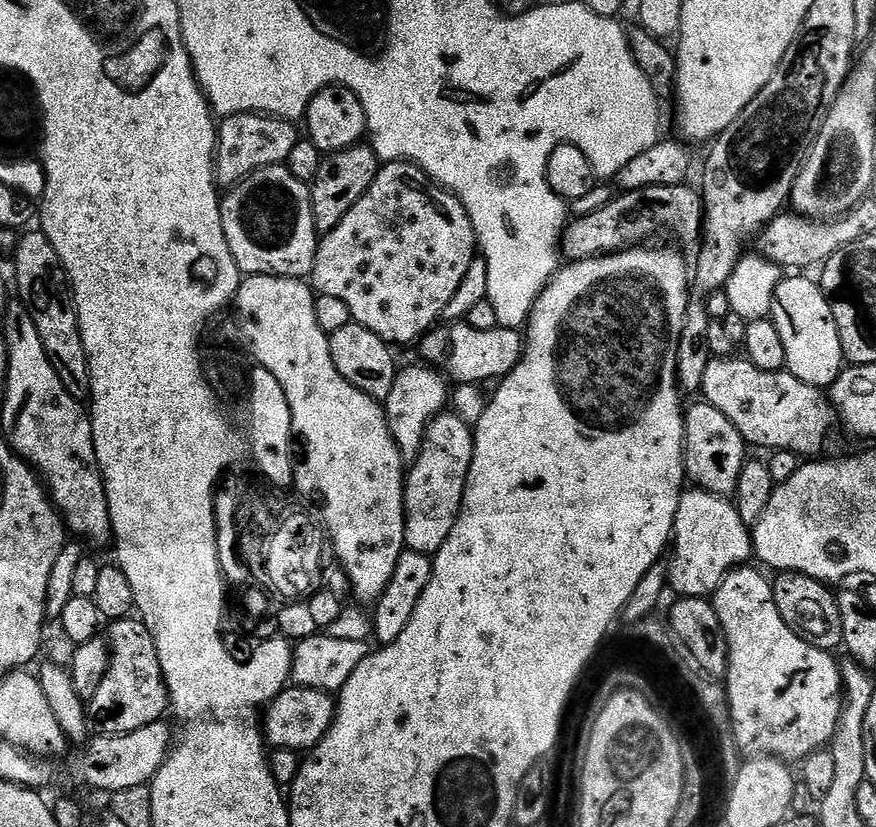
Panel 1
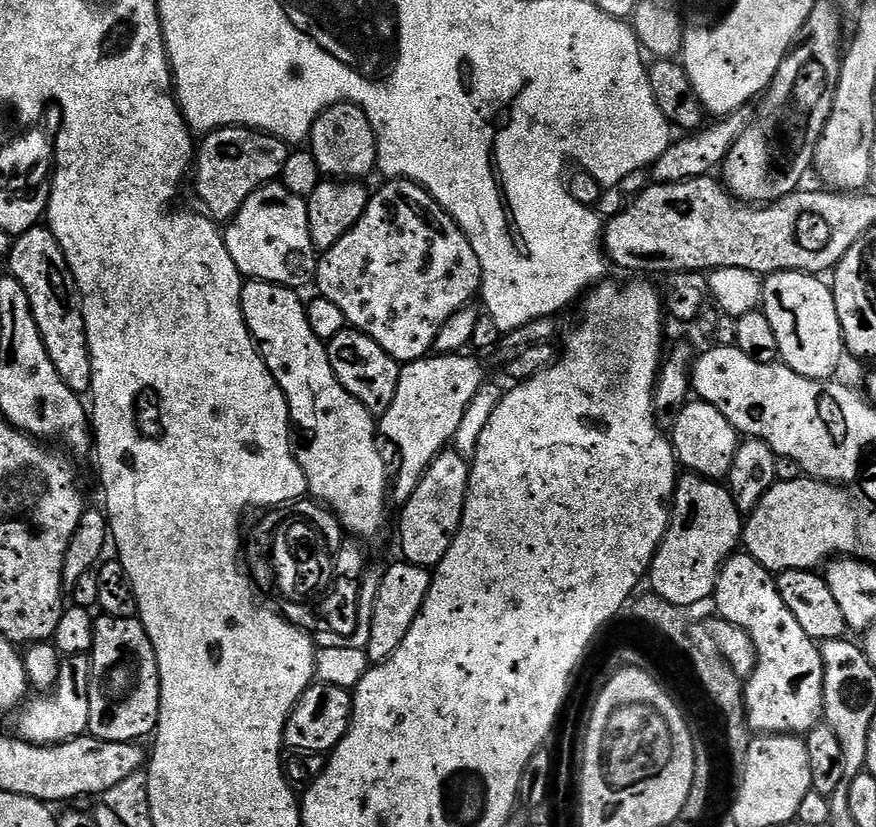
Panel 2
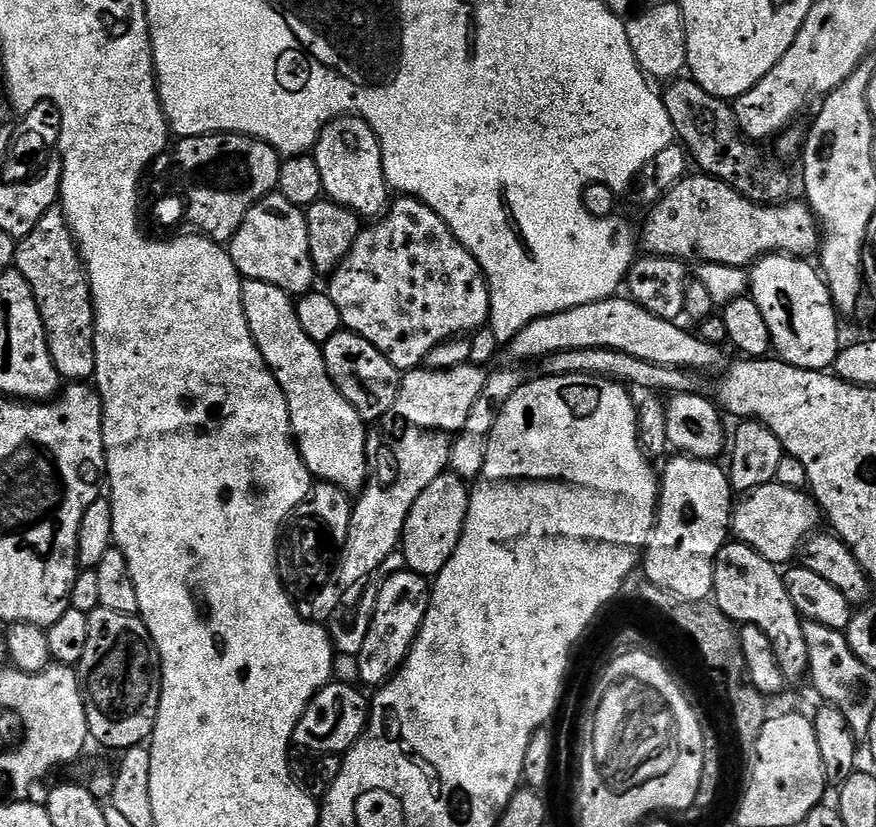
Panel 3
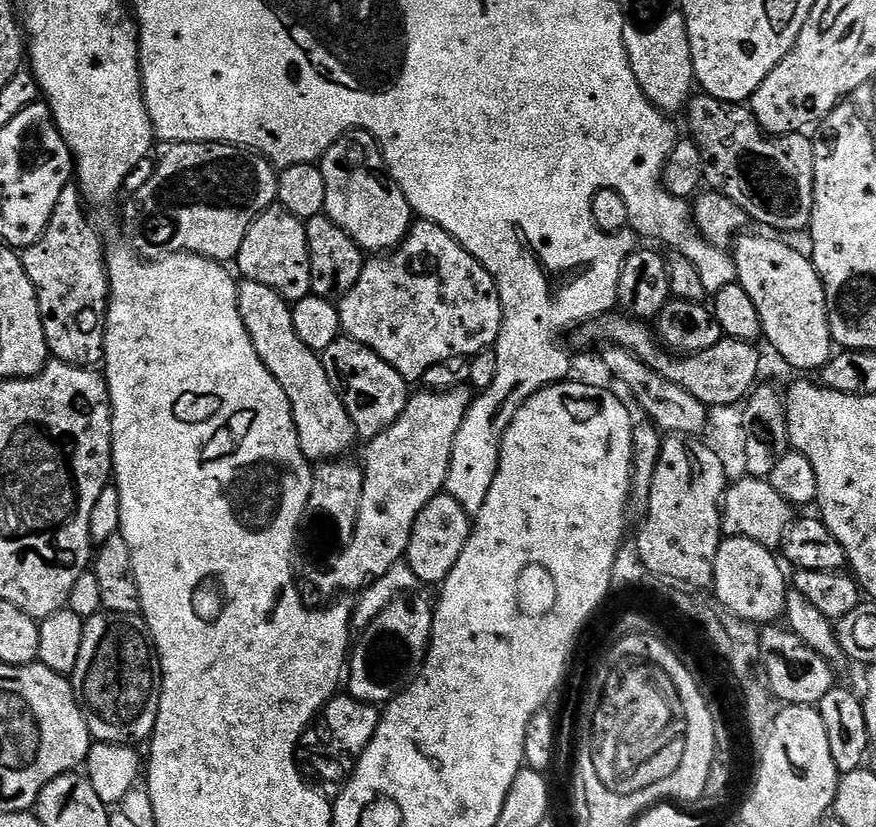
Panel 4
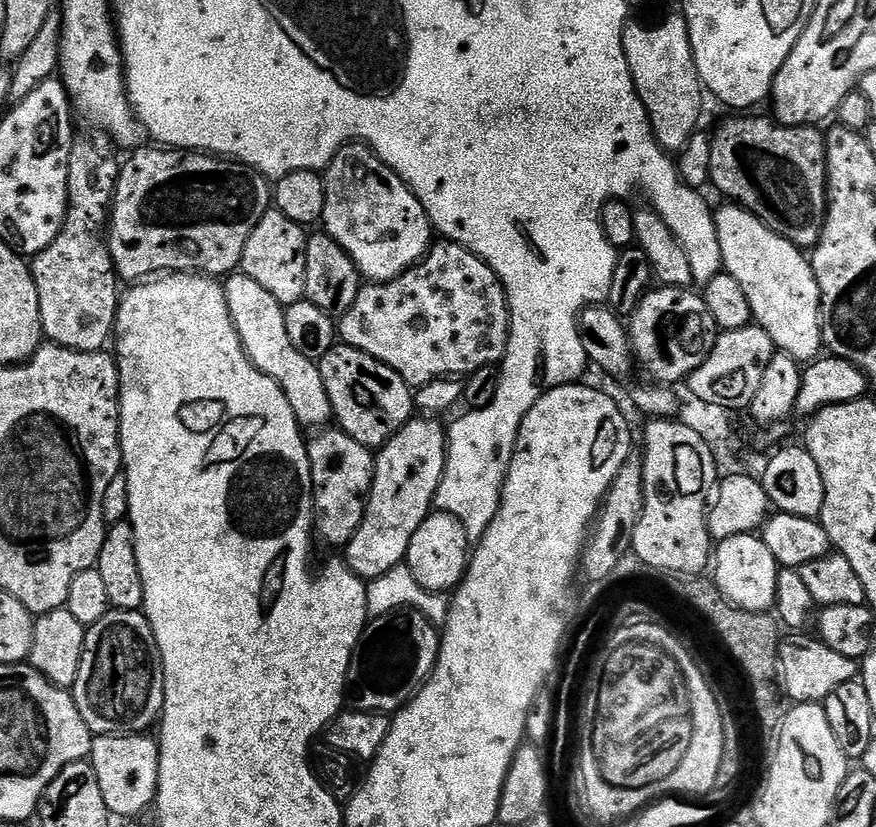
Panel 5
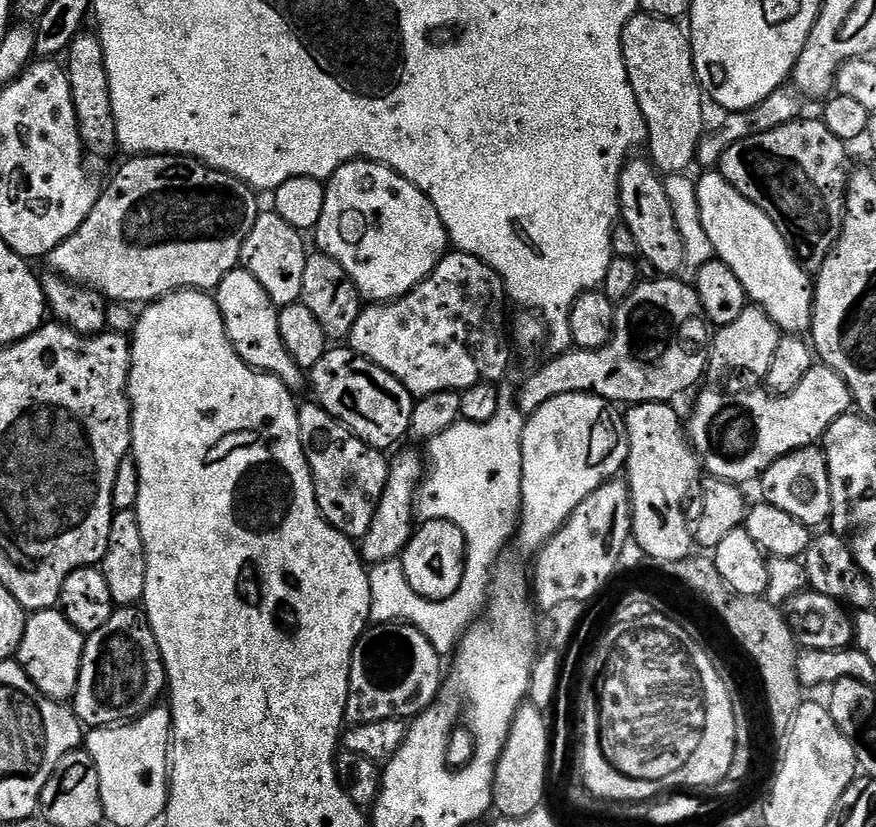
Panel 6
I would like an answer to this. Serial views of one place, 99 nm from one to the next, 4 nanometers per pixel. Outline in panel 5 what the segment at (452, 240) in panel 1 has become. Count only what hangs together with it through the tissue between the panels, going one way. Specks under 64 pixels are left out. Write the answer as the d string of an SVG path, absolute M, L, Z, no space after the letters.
M446 239L433 243L428 253L398 278L384 284L365 283L354 306L338 324L338 336L343 343L378 358L413 389L443 376L464 378L480 368L499 365L508 349L509 335L508 295L498 274L469 248Z

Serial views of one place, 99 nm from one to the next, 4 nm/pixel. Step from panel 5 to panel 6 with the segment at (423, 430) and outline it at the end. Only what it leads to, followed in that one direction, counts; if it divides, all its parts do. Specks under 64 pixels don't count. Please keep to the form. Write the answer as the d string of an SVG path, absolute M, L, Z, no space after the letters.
M408 448L405 452L397 451L391 457L388 465L388 481L386 490L378 502L378 510L374 514L374 522L370 530L364 535L362 543L359 545L360 554L364 557L365 565L373 566L387 560L395 560L403 553L408 540L414 531L414 501L416 490L420 486L422 479L422 469L426 460L414 449Z

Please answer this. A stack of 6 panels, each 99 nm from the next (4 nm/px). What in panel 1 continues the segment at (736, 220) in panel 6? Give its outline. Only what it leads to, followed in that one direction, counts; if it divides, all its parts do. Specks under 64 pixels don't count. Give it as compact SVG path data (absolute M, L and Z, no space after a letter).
M788 274L781 279L778 290L774 290L771 320L778 326L778 335L782 338L782 346L786 346L786 368L794 373L802 382L815 388L831 389L832 383L840 377L845 367L844 351L840 345L838 326L834 322L832 307L828 305L828 297L824 289L815 279L807 280L804 274Z

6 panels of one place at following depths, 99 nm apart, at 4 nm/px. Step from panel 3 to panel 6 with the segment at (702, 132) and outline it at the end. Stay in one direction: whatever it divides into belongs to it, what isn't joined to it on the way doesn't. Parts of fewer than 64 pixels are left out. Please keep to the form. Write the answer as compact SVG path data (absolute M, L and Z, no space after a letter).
M799 118L730 146L718 165L726 182L754 202L795 245L796 258L809 274L819 272L842 234L850 175L844 148L845 141L834 138L823 119Z

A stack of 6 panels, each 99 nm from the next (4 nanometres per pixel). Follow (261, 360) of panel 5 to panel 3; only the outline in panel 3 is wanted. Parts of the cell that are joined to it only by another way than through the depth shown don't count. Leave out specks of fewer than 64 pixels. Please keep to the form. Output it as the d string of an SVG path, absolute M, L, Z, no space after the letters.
M244 280L242 302L250 334L284 391L292 434L309 474L317 481L356 494L368 483L368 434L366 422L342 398L326 370L324 350L302 330L293 297L278 286L261 280Z

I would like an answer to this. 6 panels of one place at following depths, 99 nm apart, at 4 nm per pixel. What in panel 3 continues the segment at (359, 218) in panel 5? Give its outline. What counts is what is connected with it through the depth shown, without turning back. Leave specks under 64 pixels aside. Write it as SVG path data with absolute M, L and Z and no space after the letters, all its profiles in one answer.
M339 116L320 132L314 149L318 170L322 170L324 196L348 208L361 218L379 218L388 210L390 189L384 177L384 159L372 127L359 116Z

